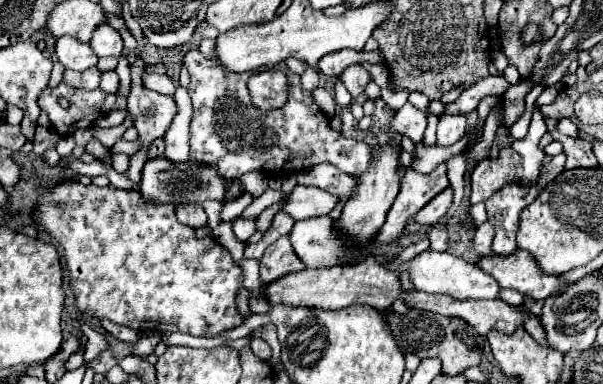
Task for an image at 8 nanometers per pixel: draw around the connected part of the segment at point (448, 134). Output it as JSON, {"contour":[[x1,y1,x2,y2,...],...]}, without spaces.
{"contour":[[441,115,437,125,437,145,453,145,467,133,465,115]]}

